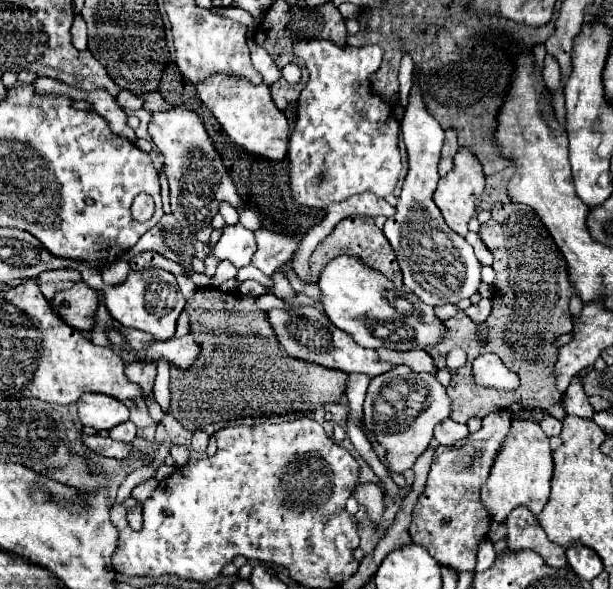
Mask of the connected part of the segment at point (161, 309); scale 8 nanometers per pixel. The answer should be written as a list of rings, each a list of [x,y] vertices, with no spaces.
[[[72,262],[75,262],[75,264],[71,264],[71,268],[64,269],[77,270],[81,274],[83,281],[90,288],[94,290],[103,290],[103,292],[105,292],[105,304],[107,304],[107,310],[109,310],[111,316],[113,316],[115,320],[119,320],[123,326],[127,326],[127,328],[137,328],[137,330],[143,330],[143,332],[149,332],[149,334],[153,334],[157,340],[169,340],[169,338],[173,336],[173,332],[175,332],[175,322],[177,322],[179,314],[181,314],[183,308],[185,308],[185,298],[181,296],[179,284],[177,284],[177,280],[175,280],[175,276],[173,276],[171,272],[167,272],[167,270],[163,270],[163,268],[131,270],[125,282],[115,284],[115,286],[106,286],[102,281],[101,270],[92,268],[86,262]]]

